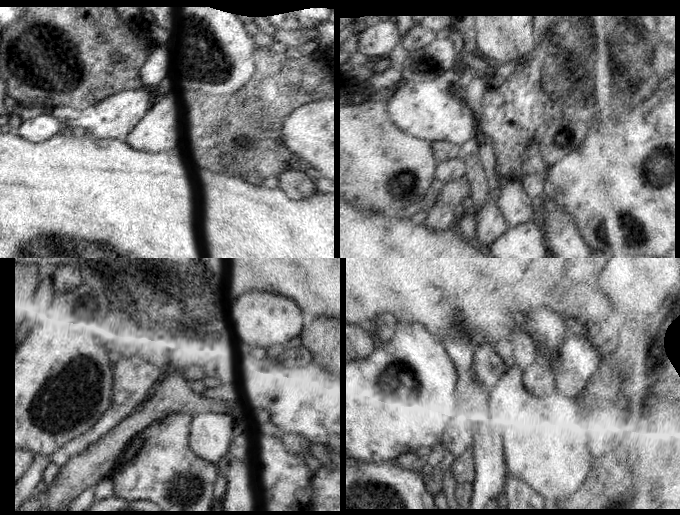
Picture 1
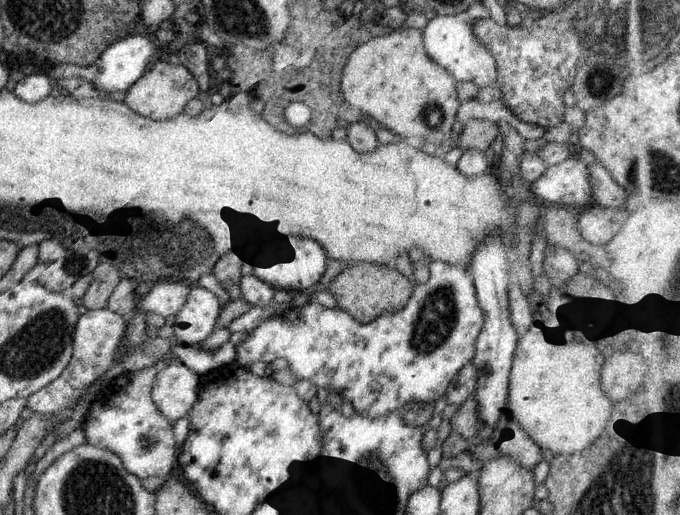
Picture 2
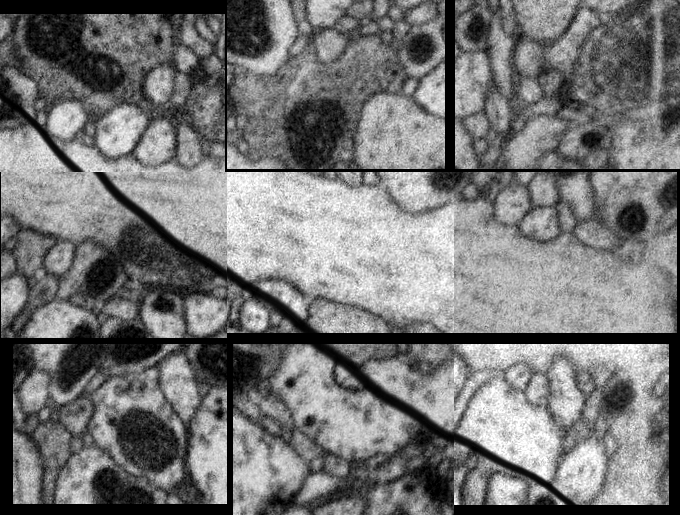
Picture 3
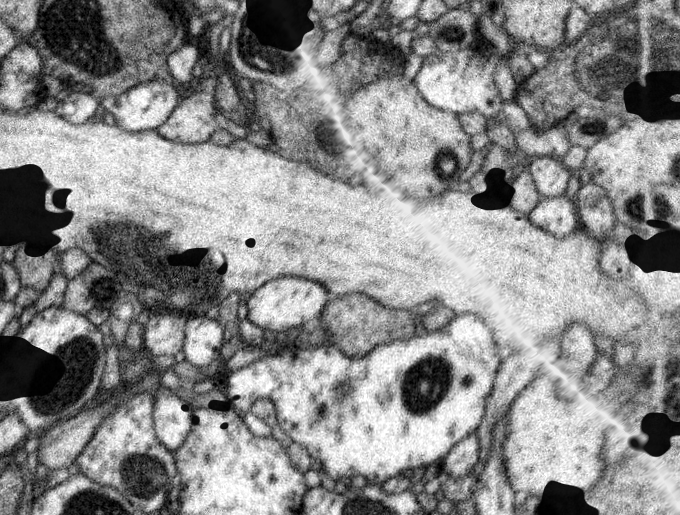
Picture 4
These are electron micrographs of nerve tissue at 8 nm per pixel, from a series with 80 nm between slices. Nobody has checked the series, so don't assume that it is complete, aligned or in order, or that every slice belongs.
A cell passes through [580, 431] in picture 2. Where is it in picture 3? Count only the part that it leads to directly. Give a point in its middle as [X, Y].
[503, 445]

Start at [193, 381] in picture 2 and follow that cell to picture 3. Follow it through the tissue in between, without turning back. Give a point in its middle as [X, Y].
[176, 377]

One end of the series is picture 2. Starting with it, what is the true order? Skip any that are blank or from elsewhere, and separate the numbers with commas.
2, 1, 4, 3

